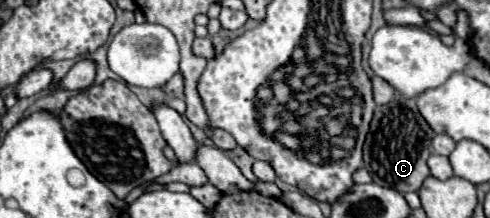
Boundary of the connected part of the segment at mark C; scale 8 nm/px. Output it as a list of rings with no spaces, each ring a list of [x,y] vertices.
[[[396,97],[390,103],[376,107],[374,111],[374,119],[370,123],[370,131],[364,143],[364,169],[380,187],[390,187],[400,193],[418,191],[424,179],[430,175],[426,159],[430,155],[430,143],[434,135],[436,133],[418,111],[416,99]]]

